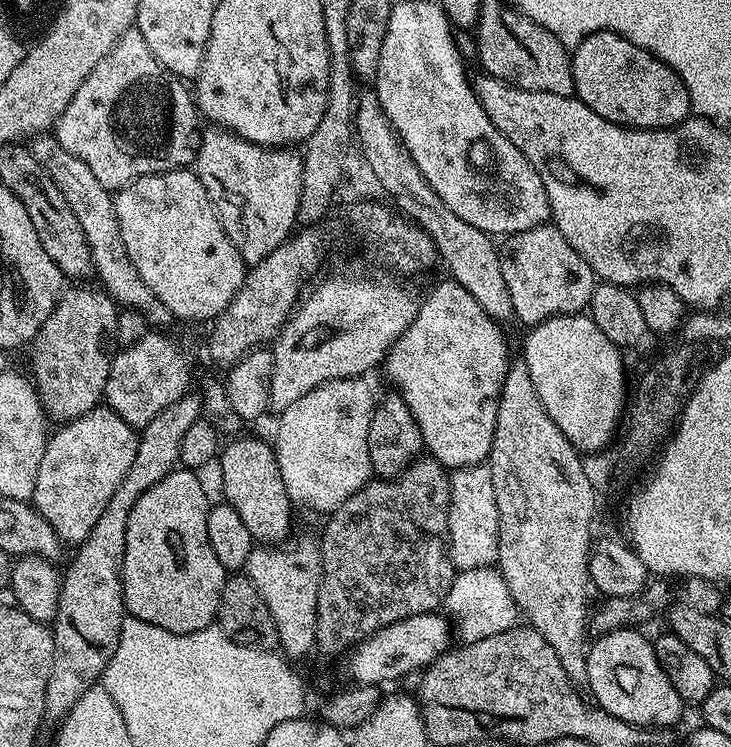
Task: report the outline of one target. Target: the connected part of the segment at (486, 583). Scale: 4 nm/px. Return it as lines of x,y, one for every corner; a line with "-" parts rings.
496,566
461,571
452,581
443,607
448,608
449,617
457,616
460,619
460,636
464,644
490,638
490,634
502,634
502,630
510,630
518,624
516,603
506,586
504,575

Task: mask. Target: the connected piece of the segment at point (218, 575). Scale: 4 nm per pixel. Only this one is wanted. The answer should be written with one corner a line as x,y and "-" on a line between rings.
183,466
177,467
162,482
154,482
138,502
134,502
134,510
130,510
130,519
126,521
126,550
124,551
124,607
127,615
138,618
142,622
150,622
150,626
162,626
162,630
170,630
174,634
194,634
203,628
213,627
216,619
216,611
222,598
222,586
226,579
226,573
222,562
214,554
214,549
210,546
210,534
206,534
206,518
210,507
208,492
204,489
204,484
199,480
195,471

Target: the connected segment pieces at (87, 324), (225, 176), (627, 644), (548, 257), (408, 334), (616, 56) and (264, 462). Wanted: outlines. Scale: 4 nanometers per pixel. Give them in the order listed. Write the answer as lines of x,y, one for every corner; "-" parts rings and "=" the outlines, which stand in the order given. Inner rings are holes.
99,286
65,287
50,318
46,318
42,330
38,330
32,340
30,376
40,395
41,406
53,421
77,420
104,400
104,387
114,355
113,349
108,349
108,340
110,344
110,337
116,327
117,311
116,301
=
215,126
209,127
201,135
200,149
194,161
194,171
202,182
202,186
206,186
206,194
216,207
216,213
222,222
222,230
226,230
238,254
242,254
245,265
251,266
262,262
262,258
274,254
274,250
278,250
278,246
282,246
285,240
293,235
298,224
296,211
300,205
300,191
304,185
303,169
303,155
291,147
263,148
260,144
243,140
240,136
=
635,627
615,628
599,637
596,644
587,649
588,683
591,699
607,710
614,718
641,726
667,728
675,725
682,705
678,690
670,686
670,678
658,666
658,658
652,649
652,640
644,637
=
551,222
539,224
530,230
516,232
513,236
507,237
499,245
499,249
502,278
506,278
506,287
510,290
510,302
514,302
517,321
521,320
522,323
528,324
527,326
535,326
555,316
580,314
587,309
592,292
598,283
596,275
578,254
578,250
574,250
574,246
570,246
570,242
562,238
555,224
=
444,278
444,281
429,294
425,300
419,301
416,309
416,317
414,322
410,322
410,326
398,338
398,342
390,349
387,356
384,357
382,372
392,379
395,391
406,402
406,406
410,406
410,414
414,414
414,418
418,422
418,430
422,430
422,438
424,439
424,447
427,455
433,456
437,462
443,464
445,468
451,470
453,468
465,468
466,466
474,466
475,464
485,463
492,449
494,442
494,426
498,422
498,402
500,401
500,391
502,390
502,382
508,373
508,365
510,363
510,355
508,356
508,344
504,341
504,332
499,323
492,319
492,316
486,312
478,304
474,294
470,294
470,290
466,290
462,285
456,283
451,278
=
595,32
590,34
571,53
572,77
574,78
574,93
594,114
602,114
615,124
622,124
626,128
674,128
689,119
692,112
690,94
682,82
682,78
666,62
662,62
654,54
642,50
642,46
634,46
626,38
616,32
=
240,436
223,445
218,457
219,464
220,472
224,475
223,499
234,506
234,510
238,510
253,541
260,546
279,546
285,543
293,535
294,505
286,494
286,482
282,482
275,447
256,436

